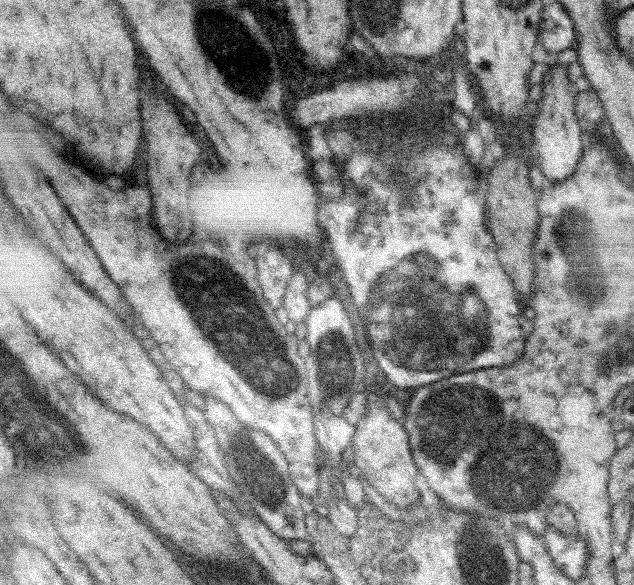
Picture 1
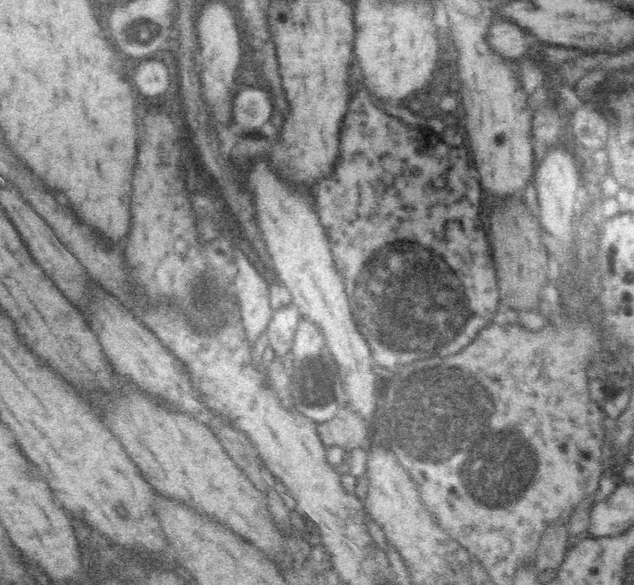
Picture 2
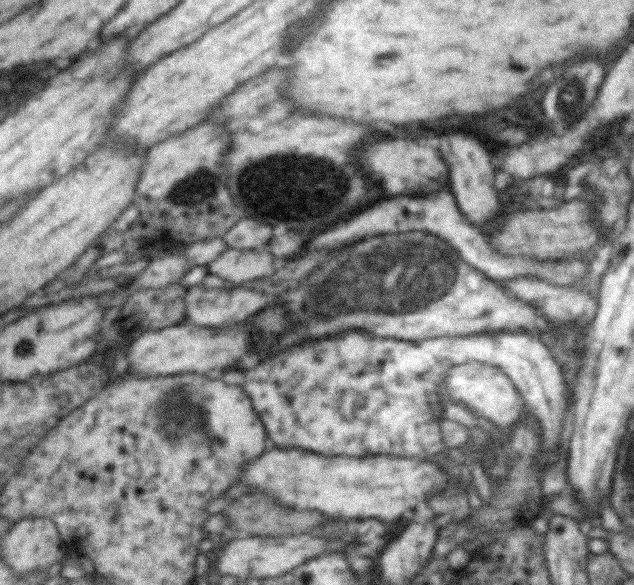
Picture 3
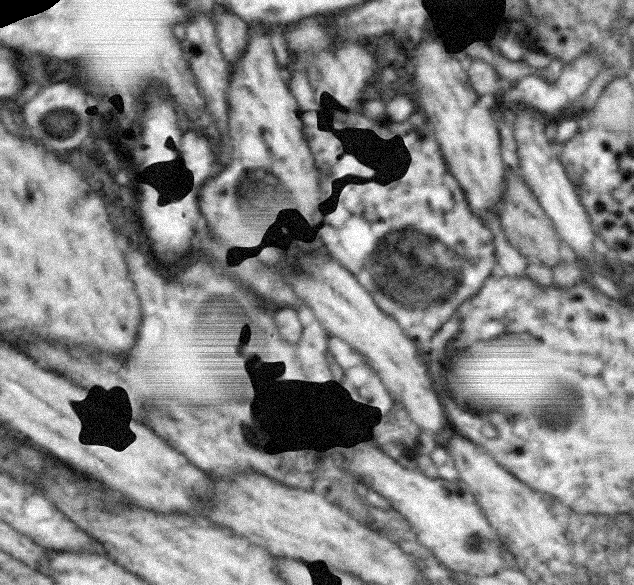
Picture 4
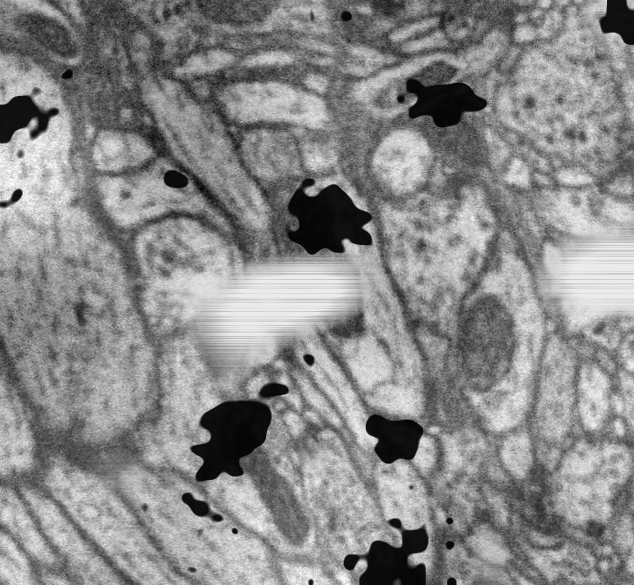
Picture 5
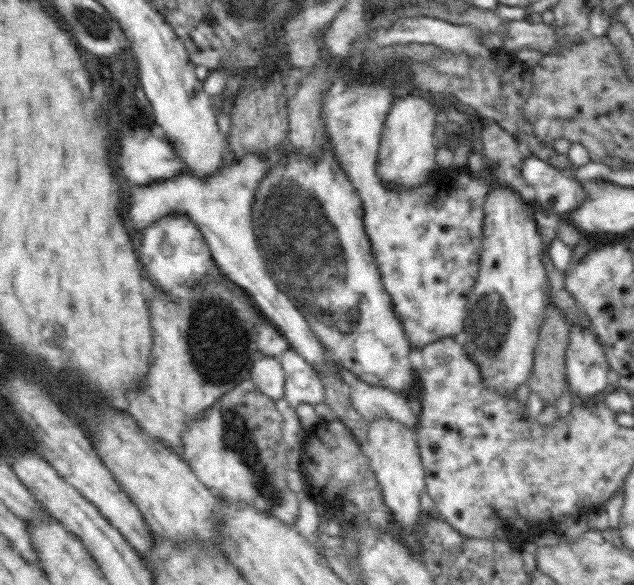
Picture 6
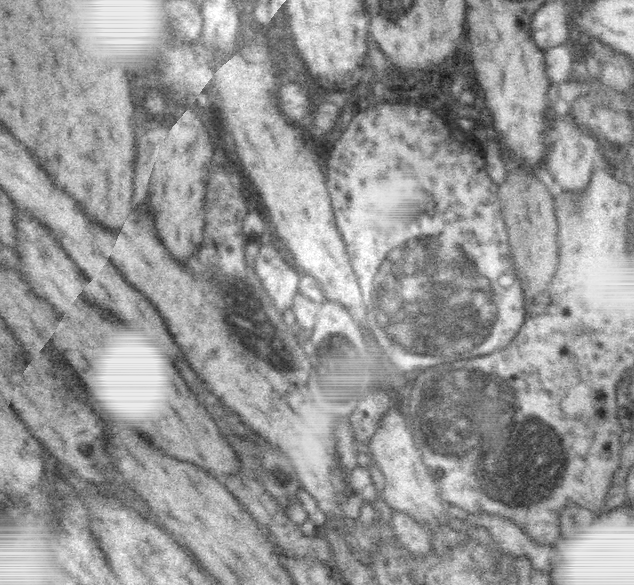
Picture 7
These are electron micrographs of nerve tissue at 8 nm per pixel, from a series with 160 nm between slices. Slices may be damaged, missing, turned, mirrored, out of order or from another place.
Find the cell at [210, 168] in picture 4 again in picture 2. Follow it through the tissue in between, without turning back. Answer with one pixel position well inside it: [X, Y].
[252, 108]

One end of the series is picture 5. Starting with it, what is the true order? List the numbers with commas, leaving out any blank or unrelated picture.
5, 6, 3, 4, 2, 7, 1

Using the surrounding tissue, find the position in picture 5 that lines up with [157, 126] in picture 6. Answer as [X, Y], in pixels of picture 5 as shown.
[151, 125]

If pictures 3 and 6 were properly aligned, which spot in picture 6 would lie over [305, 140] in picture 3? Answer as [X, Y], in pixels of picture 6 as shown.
[168, 318]

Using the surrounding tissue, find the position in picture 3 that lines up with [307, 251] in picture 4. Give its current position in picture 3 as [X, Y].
[359, 298]

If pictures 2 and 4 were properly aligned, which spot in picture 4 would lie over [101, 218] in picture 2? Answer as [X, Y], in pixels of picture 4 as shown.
[102, 301]

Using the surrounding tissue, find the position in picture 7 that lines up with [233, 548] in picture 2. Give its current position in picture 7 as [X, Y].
[231, 526]

